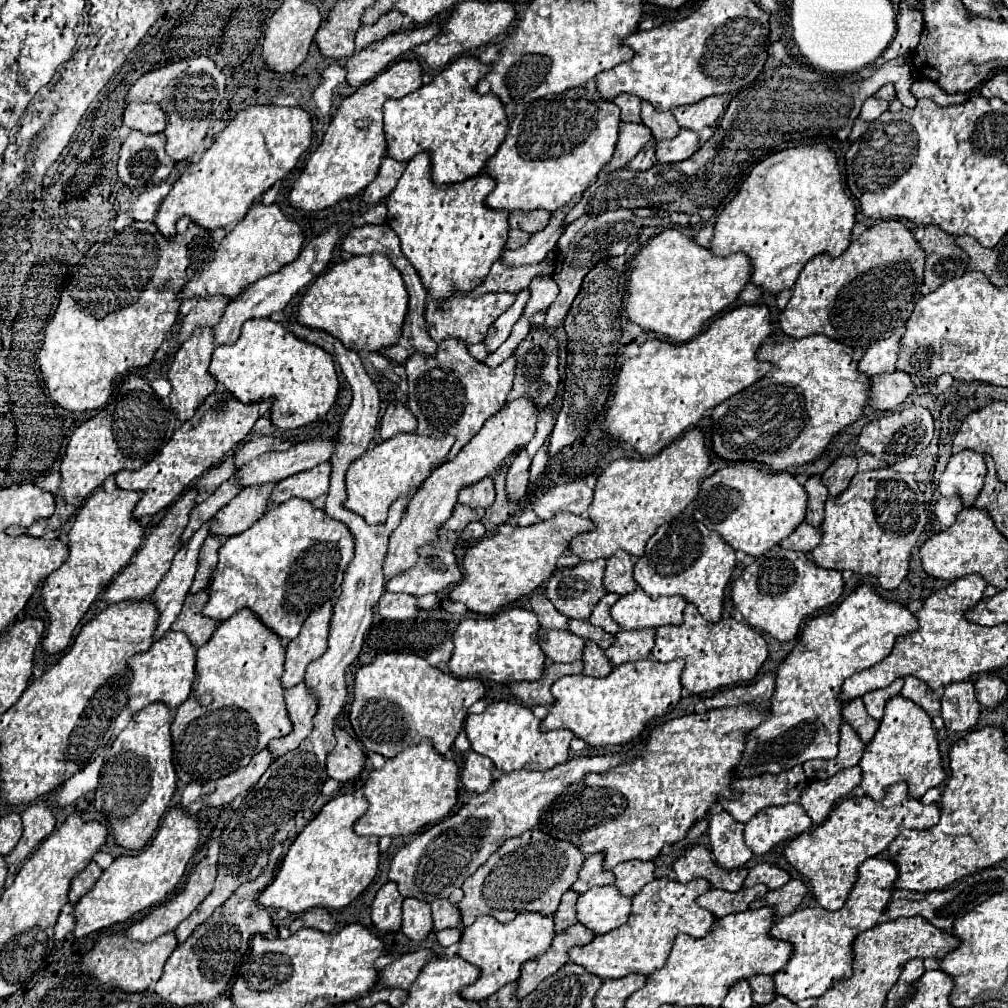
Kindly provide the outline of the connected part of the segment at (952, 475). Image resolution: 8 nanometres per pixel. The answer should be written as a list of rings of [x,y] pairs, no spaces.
[[[961,450],[959,454],[953,454],[945,472],[939,480],[939,492],[941,496],[953,496],[959,494],[965,508],[973,506],[975,494],[979,494],[983,486],[983,478],[987,474],[987,466],[981,454],[975,450]]]

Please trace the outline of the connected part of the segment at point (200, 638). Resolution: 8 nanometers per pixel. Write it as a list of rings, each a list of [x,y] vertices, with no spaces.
[[[207,590],[189,594],[185,598],[181,614],[171,624],[171,630],[187,632],[187,636],[191,636],[191,642],[193,642],[195,648],[203,646],[213,636],[213,632],[215,632],[215,628],[219,624],[215,618],[209,618],[209,616],[203,614],[203,606],[207,604],[207,600],[209,600]]]

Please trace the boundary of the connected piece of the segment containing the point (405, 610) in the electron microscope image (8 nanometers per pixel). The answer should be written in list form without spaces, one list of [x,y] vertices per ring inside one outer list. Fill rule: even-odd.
[[[385,592],[379,600],[379,614],[387,620],[409,620],[419,614],[417,596]]]

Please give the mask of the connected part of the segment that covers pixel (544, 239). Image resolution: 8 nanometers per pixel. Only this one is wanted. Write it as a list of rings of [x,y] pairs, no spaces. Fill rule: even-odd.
[[[555,210],[553,216],[551,216],[551,222],[547,224],[547,228],[533,234],[531,240],[523,248],[503,252],[503,264],[505,266],[531,266],[531,264],[543,262],[547,252],[555,248],[559,236],[561,236],[563,218],[565,218],[565,212]]]

